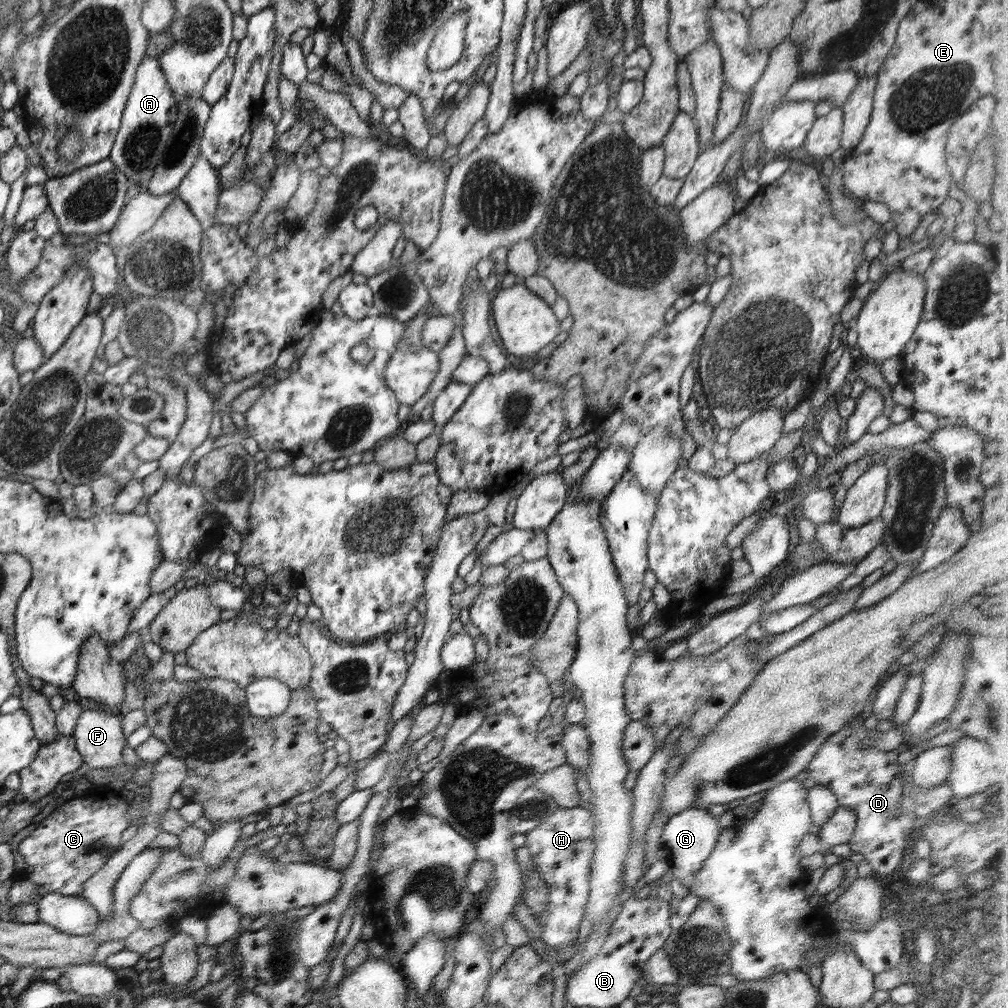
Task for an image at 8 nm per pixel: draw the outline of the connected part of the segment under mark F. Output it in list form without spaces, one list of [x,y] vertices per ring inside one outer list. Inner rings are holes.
[[[81,710],[73,737],[78,752],[91,768],[113,768],[123,762],[126,740],[120,718],[107,711]]]

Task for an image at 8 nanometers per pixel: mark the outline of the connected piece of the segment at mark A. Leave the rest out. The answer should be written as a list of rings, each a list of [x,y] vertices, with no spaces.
[[[156,57],[142,59],[109,156],[116,167],[125,172],[131,184],[136,182],[146,190],[150,179],[153,178],[154,169],[161,162],[176,120],[177,98],[170,88],[164,69],[161,68],[160,60]]]

